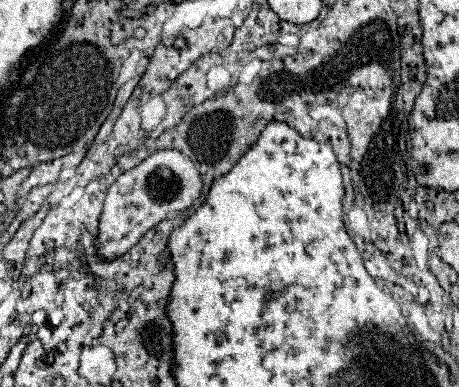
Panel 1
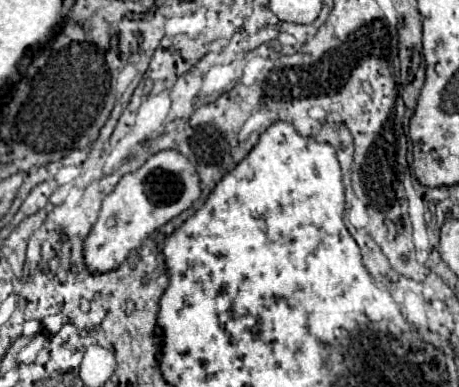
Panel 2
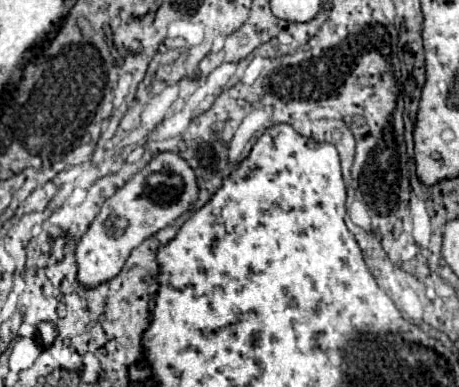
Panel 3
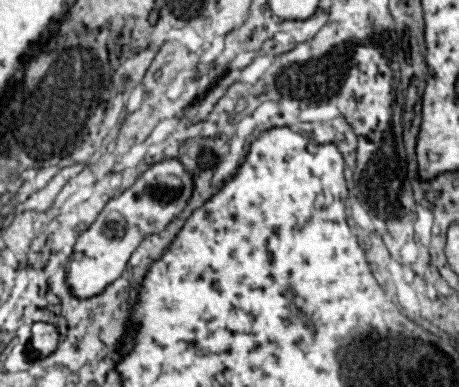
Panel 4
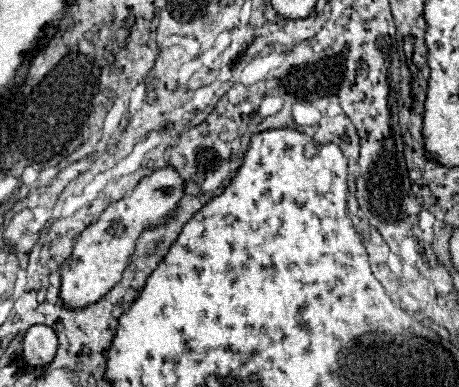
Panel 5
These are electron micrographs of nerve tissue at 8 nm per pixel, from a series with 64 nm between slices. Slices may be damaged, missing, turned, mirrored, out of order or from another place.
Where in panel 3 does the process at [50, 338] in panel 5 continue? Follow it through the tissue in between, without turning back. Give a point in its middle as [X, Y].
[46, 331]

